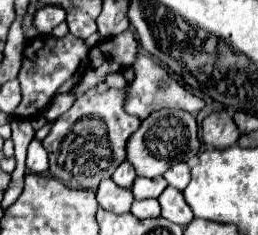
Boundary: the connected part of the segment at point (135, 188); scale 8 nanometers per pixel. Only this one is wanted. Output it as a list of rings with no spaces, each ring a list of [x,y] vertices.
[[[136,177],[134,185],[132,185],[132,193],[134,199],[148,199],[148,197],[158,197],[164,189],[166,189],[166,179],[164,177]]]

